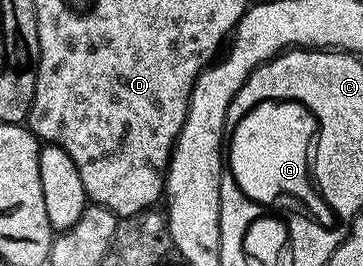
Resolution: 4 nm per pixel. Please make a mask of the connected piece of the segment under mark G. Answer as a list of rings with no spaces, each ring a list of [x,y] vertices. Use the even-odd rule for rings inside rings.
[[[264,97],[246,110],[238,125],[229,126],[226,134],[222,148],[225,169],[233,175],[233,185],[240,196],[252,207],[273,211],[281,200],[308,204],[319,199],[322,182],[314,158],[319,153],[322,132],[318,118],[314,118],[302,102]]]

